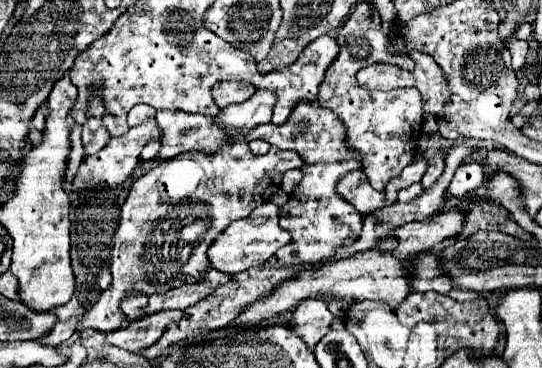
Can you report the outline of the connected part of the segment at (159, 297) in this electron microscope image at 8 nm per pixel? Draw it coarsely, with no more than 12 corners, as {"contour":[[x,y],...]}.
{"contour":[[215,268],[207,278],[151,294],[145,314],[185,310],[231,280]]}

